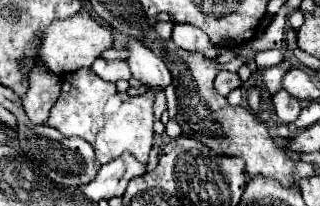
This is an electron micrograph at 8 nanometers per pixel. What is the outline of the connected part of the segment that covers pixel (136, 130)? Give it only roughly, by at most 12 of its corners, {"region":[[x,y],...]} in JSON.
{"region":[[90,68],[64,74],[48,126],[102,164],[148,162],[153,90],[118,92]]}

